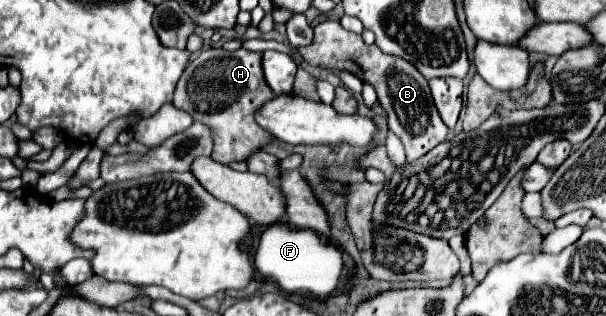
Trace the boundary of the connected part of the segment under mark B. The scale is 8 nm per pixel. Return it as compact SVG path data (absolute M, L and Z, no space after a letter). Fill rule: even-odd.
M324 20L314 26L314 44L308 44L306 48L298 50L310 66L322 64L328 68L340 68L352 72L354 76L364 82L370 82L376 88L378 100L388 114L388 126L402 140L408 162L418 160L420 156L430 152L430 148L436 148L446 140L448 128L432 102L428 80L410 62L398 56L384 54L376 44L364 44L362 36L344 30L338 20Z

